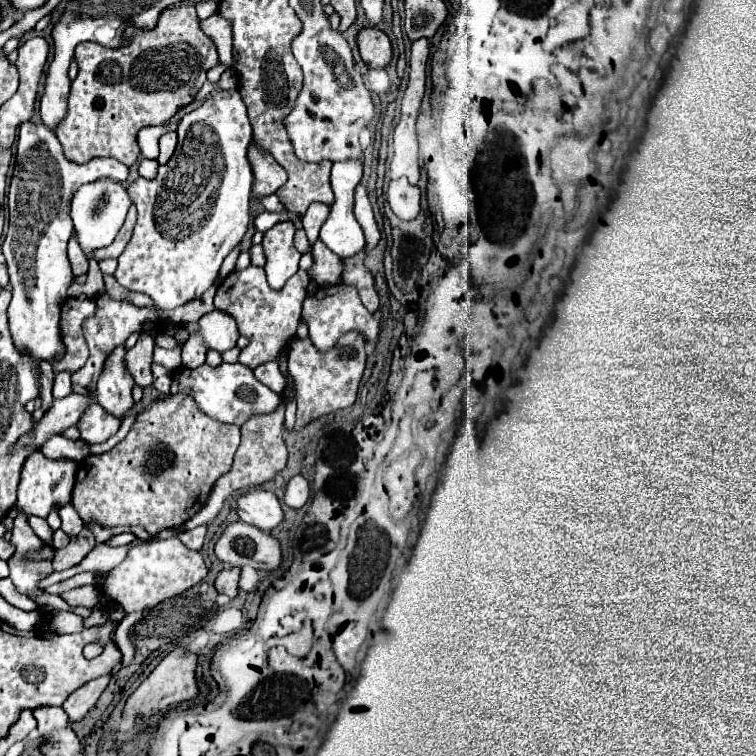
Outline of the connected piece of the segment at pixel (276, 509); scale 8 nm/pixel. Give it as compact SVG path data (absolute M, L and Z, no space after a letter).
M263 489L243 493L237 499L237 513L245 523L255 525L261 531L271 531L285 517L277 495Z

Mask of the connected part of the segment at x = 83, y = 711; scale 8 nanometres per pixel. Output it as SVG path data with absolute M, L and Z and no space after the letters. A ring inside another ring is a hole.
M105 675L101 679L93 679L89 683L85 683L77 691L73 691L73 695L63 703L63 709L69 715L69 723L81 721L87 715L87 711L97 703L101 693L105 691L109 679L111 679L111 675Z

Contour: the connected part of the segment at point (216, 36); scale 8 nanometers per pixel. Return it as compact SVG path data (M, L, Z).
M211 16L207 19L200 20L201 28L217 45L219 51L219 61L227 69L235 71L235 61L232 55L232 26L225 18L221 16Z

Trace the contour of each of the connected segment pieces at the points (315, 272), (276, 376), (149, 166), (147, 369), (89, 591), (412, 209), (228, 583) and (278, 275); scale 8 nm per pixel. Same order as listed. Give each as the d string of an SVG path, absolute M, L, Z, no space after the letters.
M317 239L313 245L313 257L315 257L315 265L309 269L309 275L323 287L335 285L345 269L343 259L335 255L331 249L327 249L325 243L321 243L321 239Z
M277 361L263 363L263 365L257 367L253 373L255 373L257 381L261 381L263 385L267 385L271 391L281 393L281 391L285 389L285 377L283 377L283 373L281 373Z
M143 159L139 167L139 176L145 177L146 179L153 179L159 167L159 163L155 159Z
M145 333L139 335L135 347L127 351L127 367L139 387L151 385L151 357L153 357L153 339Z
M85 585L85 587L79 587L79 589L67 591L61 597L71 607L95 607L99 603L99 595L101 595L101 587L97 587L97 585Z
M397 179L389 183L387 201L393 209L393 213L403 221L413 221L421 211L421 191L419 187L413 187L407 183L407 179Z
M237 567L235 569L223 569L215 581L217 591L235 599L239 595L239 575L241 575L241 569L237 569Z
M281 221L273 225L263 237L263 253L265 253L265 271L267 281L273 289L281 289L289 277L299 271L301 253L295 249L295 225L291 221Z

